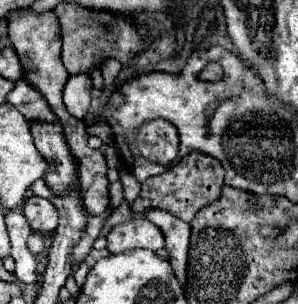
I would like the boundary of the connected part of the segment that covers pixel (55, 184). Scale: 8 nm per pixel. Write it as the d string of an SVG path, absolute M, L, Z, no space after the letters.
M59 121L39 125L31 125L31 133L39 153L49 161L49 171L45 175L47 185L55 193L63 193L75 181L75 163L71 151L67 149L67 139Z

